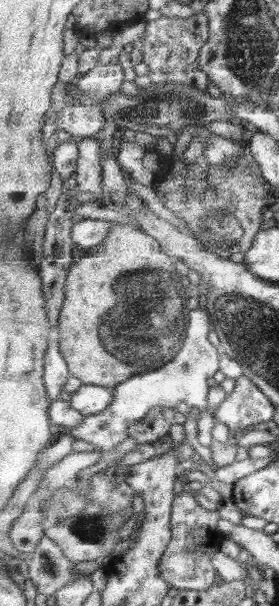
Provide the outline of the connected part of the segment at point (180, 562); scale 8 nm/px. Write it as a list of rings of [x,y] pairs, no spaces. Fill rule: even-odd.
[[[181,492],[172,506],[172,540],[163,554],[161,573],[170,586],[179,590],[207,590],[220,581],[220,572],[213,567],[213,556],[219,553],[225,537],[218,530],[218,510],[207,510],[197,504],[195,494]]]

